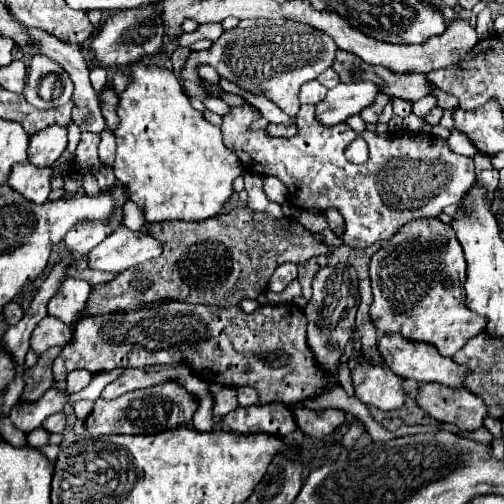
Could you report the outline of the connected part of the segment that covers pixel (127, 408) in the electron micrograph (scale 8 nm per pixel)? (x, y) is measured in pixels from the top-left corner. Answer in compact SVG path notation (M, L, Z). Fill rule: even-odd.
M168 380L144 390L126 392L116 400L96 400L94 410L86 418L90 436L102 434L158 434L184 424L190 424L198 410L198 398L190 394L180 382Z

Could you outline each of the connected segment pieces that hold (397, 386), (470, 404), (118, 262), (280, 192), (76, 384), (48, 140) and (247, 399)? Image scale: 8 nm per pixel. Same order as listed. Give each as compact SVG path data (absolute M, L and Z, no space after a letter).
M358 364L352 370L356 396L370 406L380 410L398 410L404 406L404 386L390 368L380 364Z
M422 384L416 396L420 408L424 408L434 420L456 424L460 430L474 432L484 426L488 416L482 398L468 388L448 388L442 384Z
M120 226L110 234L110 238L90 250L88 262L90 268L124 272L126 268L158 258L158 254L162 254L162 242L158 242L158 238L150 238L146 230L132 232L126 226Z
M266 176L264 178L264 192L272 202L278 202L278 204L282 204L286 200L286 194L288 194L286 186L276 176Z
M72 370L66 378L68 390L70 392L80 392L82 388L86 388L90 384L92 378L94 378L94 374L90 374L90 370Z
M50 126L30 138L28 162L34 166L50 168L66 150L66 128Z
M242 386L242 388L236 388L238 390L238 402L240 406L250 406L250 404L256 404L258 402L258 392L250 386Z

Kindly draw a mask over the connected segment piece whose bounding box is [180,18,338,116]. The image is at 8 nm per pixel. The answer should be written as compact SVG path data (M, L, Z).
M264 18L256 20L240 20L240 24L232 30L226 30L208 50L190 52L188 60L180 70L182 88L192 98L208 98L206 88L202 86L202 78L198 76L200 64L210 64L218 74L224 74L226 80L240 86L250 94L262 94L272 100L280 110L288 116L296 116L300 110L298 90L304 82L314 80L320 72L332 66L336 44L324 32L294 22L294 20L278 20L270 22Z

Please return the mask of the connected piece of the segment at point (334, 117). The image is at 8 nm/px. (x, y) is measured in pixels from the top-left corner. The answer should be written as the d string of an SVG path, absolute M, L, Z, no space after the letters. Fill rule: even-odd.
M354 82L354 84L338 84L328 90L326 98L318 102L316 114L318 122L326 126L334 126L344 122L348 116L360 114L360 110L374 102L378 94L378 86L374 82Z

